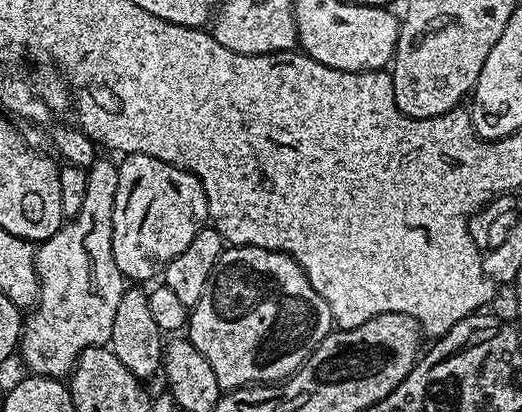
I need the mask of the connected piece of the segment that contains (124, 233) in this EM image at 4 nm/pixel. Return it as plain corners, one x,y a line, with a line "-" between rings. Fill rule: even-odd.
127,154
120,159
117,175
119,176
119,188
115,188
115,208
113,209
113,239
111,240
111,248
115,256
115,264
119,268
121,277
126,280
132,280
134,283
145,284
148,278
164,275
167,264
171,264
171,260
175,260
175,256
179,256
179,252
183,252
183,248
187,248
187,244
191,244
191,240
195,240
195,236
200,230
206,229
209,222
209,209
207,208
207,196
203,192
203,184
191,172
181,170
177,166
167,164
163,160
159,160
155,156
147,156
146,154

